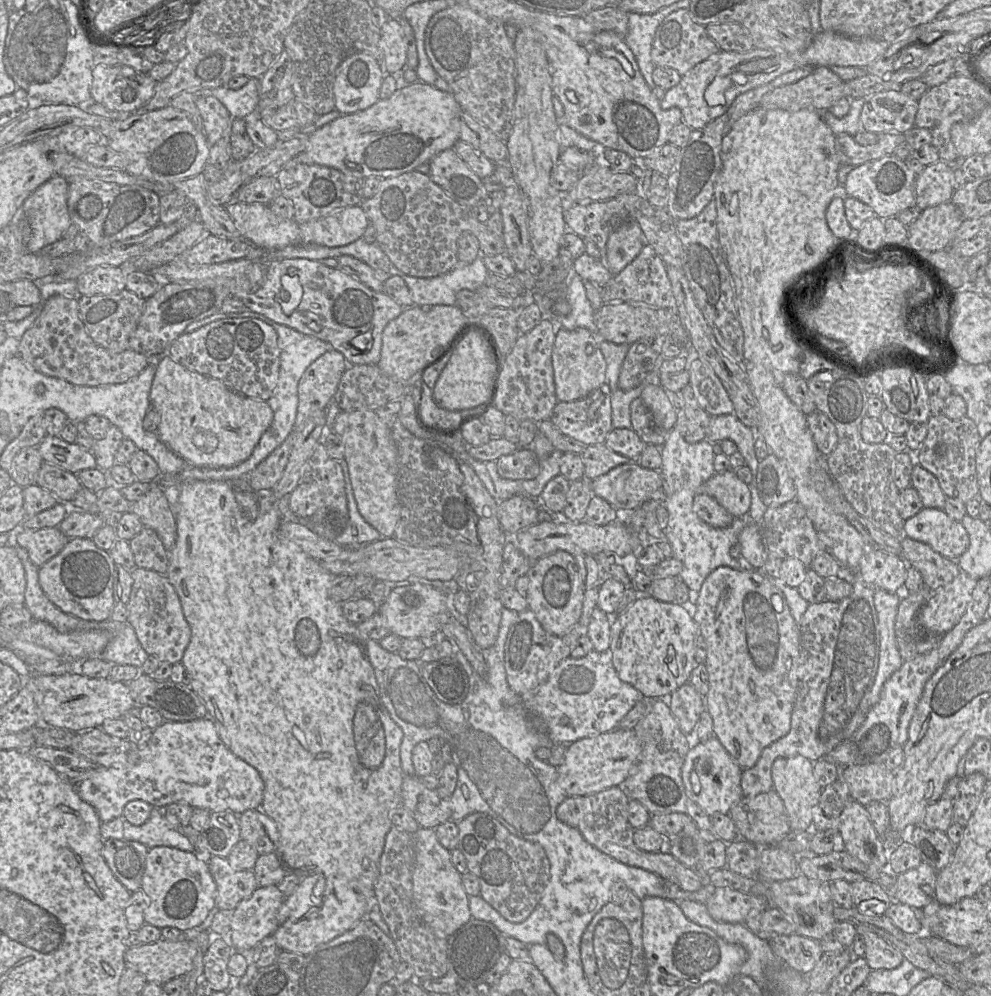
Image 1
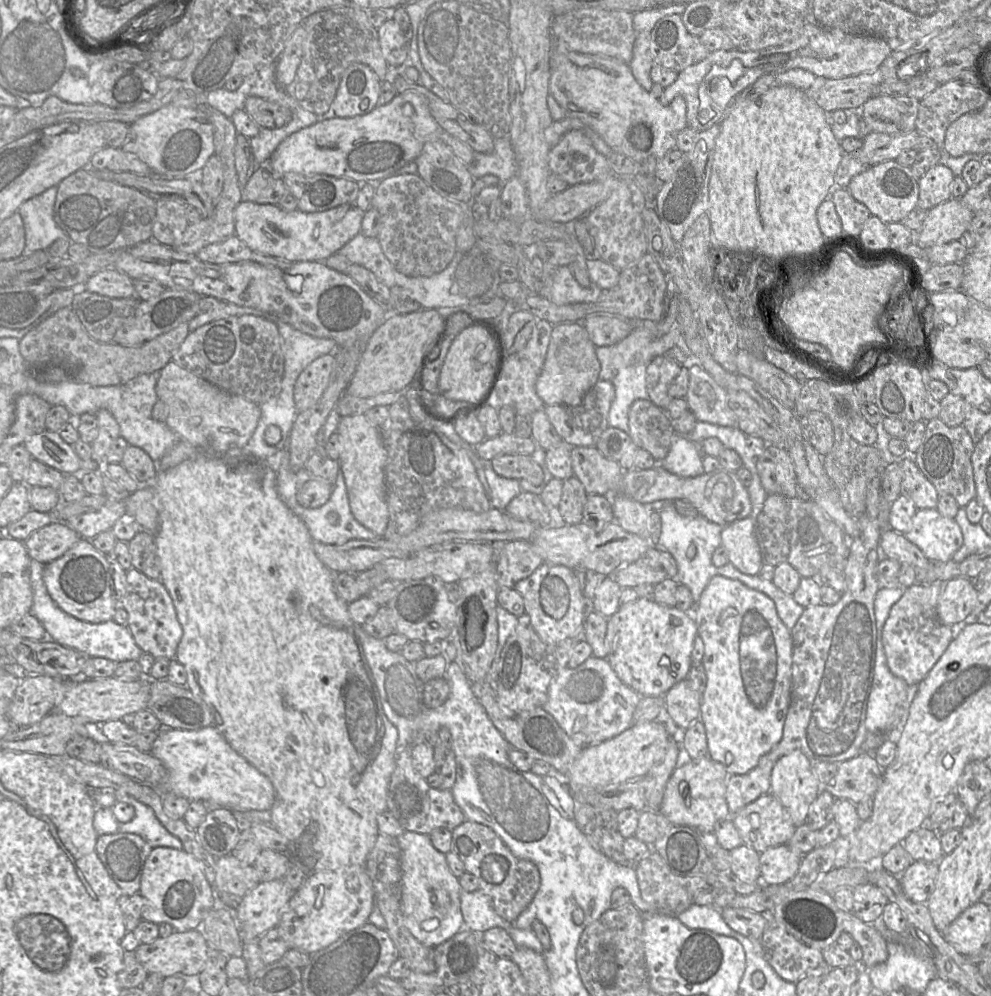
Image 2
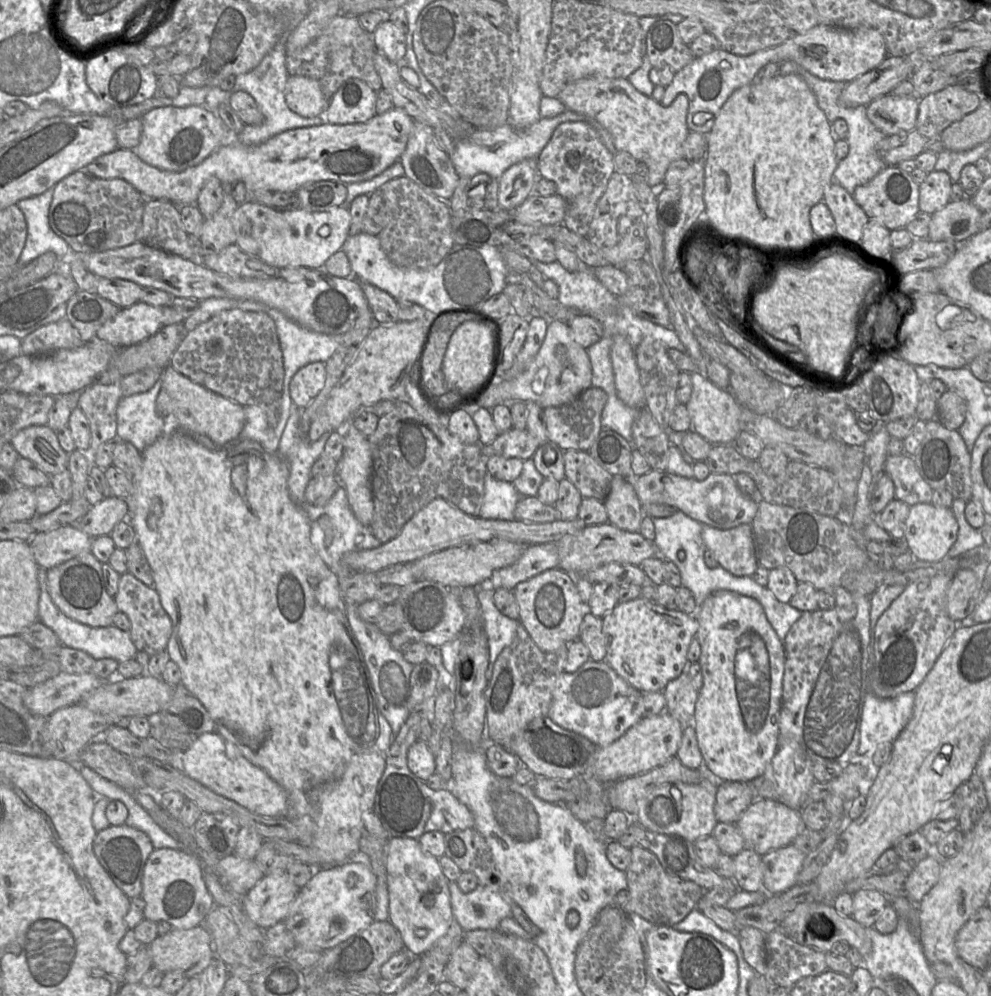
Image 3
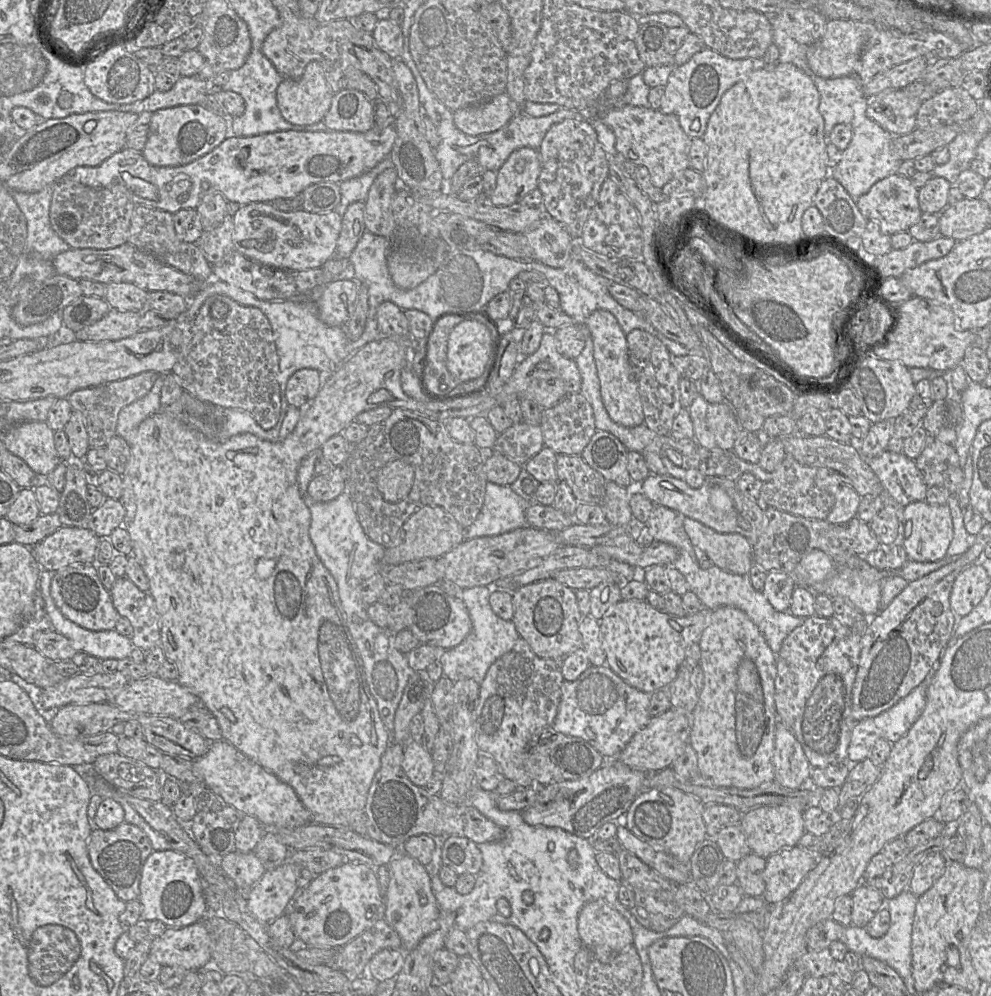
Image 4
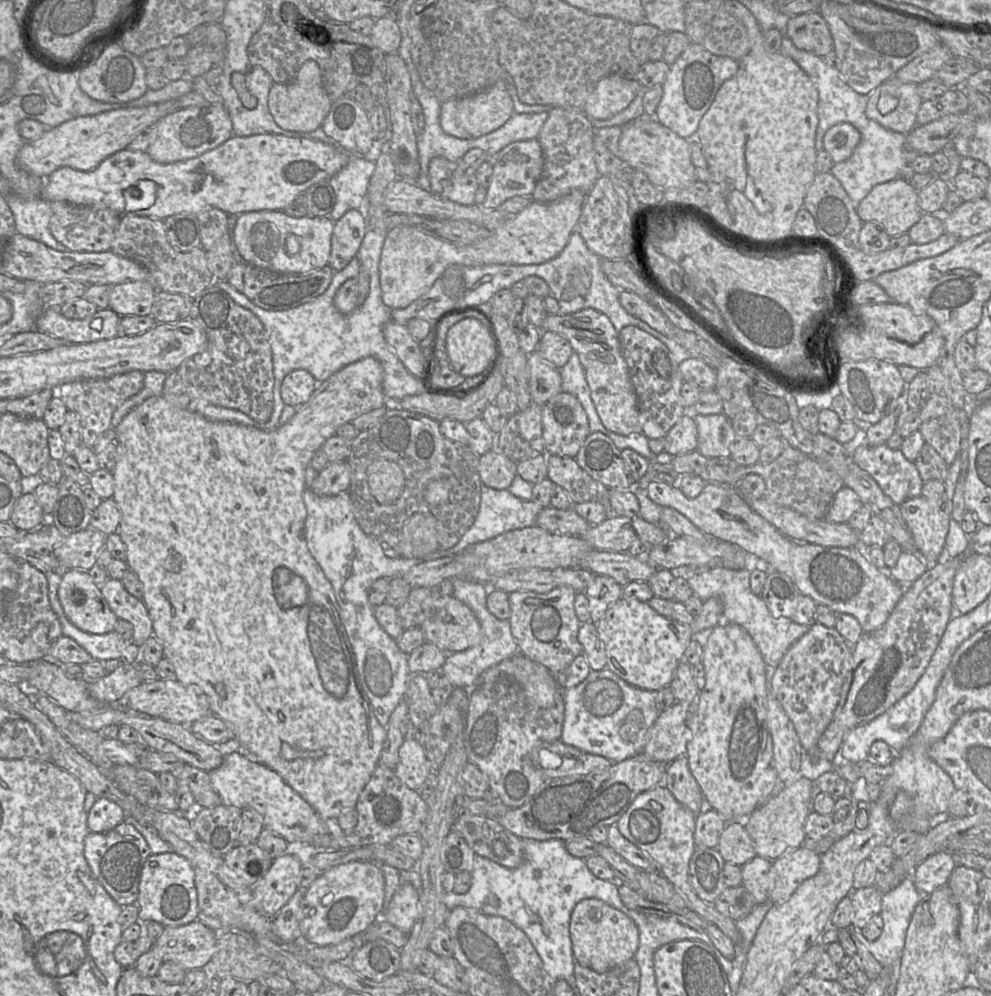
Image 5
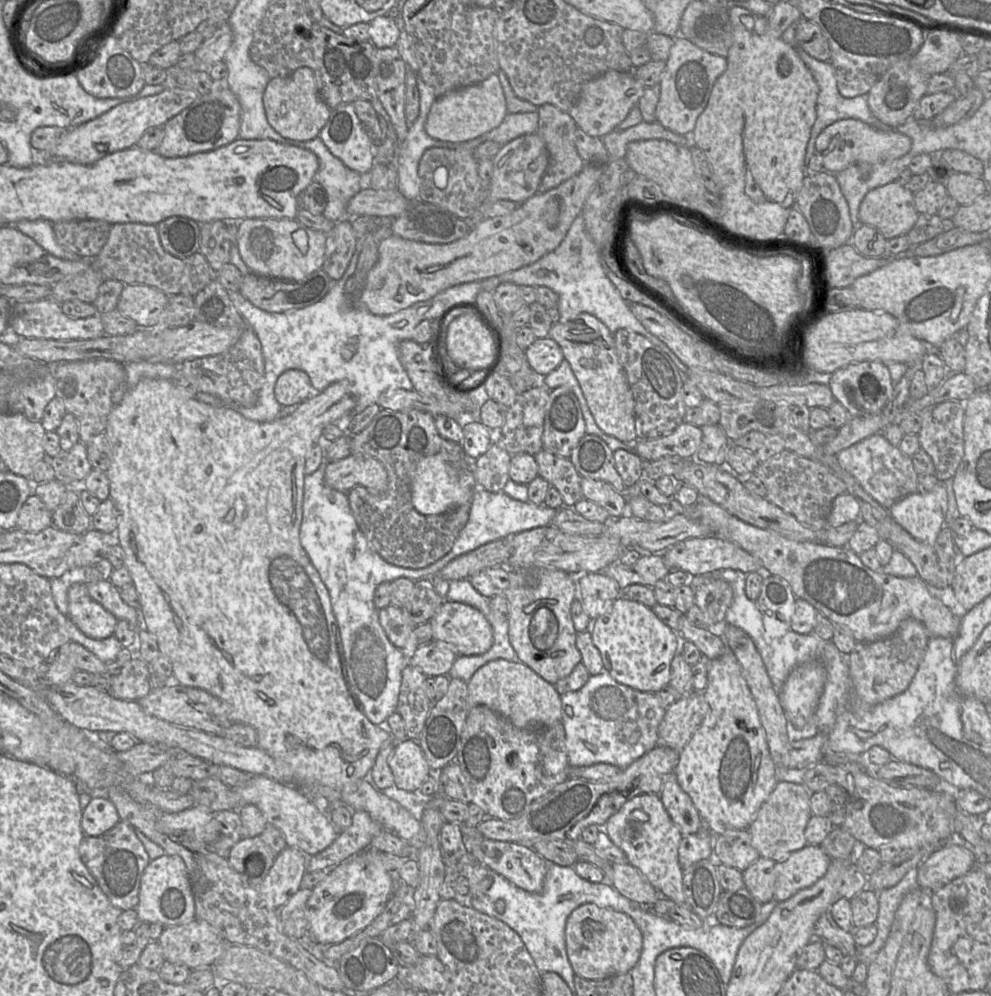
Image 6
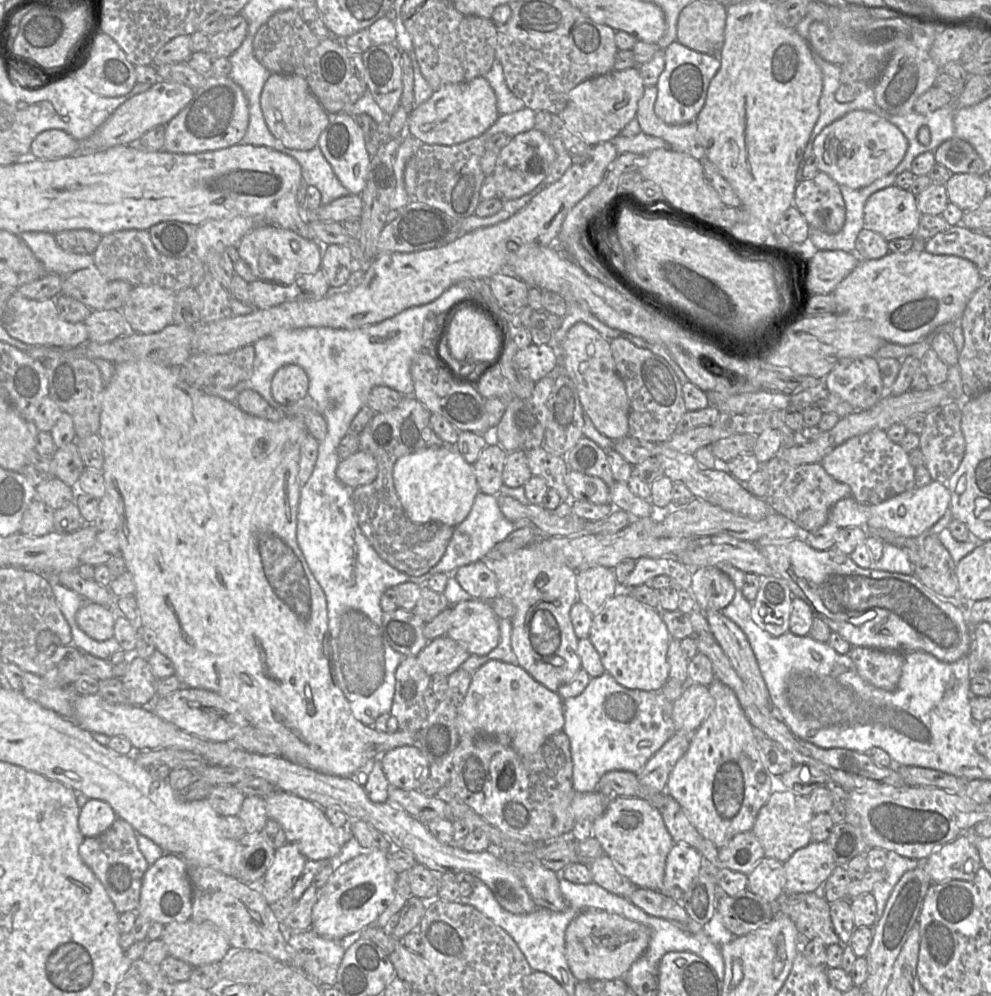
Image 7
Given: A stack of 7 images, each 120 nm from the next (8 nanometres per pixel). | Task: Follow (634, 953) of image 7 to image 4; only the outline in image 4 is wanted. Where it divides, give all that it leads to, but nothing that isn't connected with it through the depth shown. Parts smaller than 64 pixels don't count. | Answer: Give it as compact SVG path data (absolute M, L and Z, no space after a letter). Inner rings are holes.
M602 899L584 904L578 915L577 929L583 946L591 949L601 962L608 962L633 944L633 932L626 918Z

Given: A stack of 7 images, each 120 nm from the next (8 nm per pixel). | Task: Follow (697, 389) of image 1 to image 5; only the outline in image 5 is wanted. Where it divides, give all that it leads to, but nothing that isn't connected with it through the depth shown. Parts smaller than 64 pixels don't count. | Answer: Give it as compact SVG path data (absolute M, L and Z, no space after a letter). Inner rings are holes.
M724 413L694 415L697 425L697 450L705 457L730 457L730 444L736 434Z

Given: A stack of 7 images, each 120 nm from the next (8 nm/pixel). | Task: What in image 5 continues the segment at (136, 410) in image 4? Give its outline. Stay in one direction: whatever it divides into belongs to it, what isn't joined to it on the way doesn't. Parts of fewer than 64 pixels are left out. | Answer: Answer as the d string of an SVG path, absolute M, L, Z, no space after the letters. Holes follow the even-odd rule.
M160 371L144 373L143 388L115 410L112 416L111 428L115 429L131 410L142 404L146 399L160 396L163 392L166 377L167 374Z

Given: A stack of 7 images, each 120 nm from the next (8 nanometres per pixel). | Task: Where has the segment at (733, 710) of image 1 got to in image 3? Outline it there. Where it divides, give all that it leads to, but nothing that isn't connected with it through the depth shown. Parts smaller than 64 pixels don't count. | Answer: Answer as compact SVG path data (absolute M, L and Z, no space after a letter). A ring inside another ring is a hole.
M720 590L712 593L704 600L702 605L697 608L694 615L699 623L699 628L696 632L696 639L699 641L701 646L701 655L697 663L701 666L703 675L703 686L698 692L698 699L692 723L696 731L698 746L703 757L703 764L700 768L706 772L710 772L714 777L721 780L721 782L751 782L764 774L770 775L770 762L779 745L779 716L785 665L784 643L779 639L775 630L767 620L762 605L754 598L733 591Z

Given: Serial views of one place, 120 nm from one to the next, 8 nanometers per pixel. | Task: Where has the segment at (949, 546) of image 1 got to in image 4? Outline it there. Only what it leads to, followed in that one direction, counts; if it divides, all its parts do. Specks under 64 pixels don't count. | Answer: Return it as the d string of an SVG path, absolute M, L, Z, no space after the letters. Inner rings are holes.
M926 501L908 504L902 509L899 541L905 549L908 560L935 562L947 556L947 549L953 538L953 524L947 504L930 505Z

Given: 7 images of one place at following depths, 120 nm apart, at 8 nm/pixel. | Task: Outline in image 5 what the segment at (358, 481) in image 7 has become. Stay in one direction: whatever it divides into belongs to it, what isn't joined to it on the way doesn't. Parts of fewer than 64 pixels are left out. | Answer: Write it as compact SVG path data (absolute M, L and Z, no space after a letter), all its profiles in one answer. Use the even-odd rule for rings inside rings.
M376 459L366 470L372 496L379 504L393 504L401 496L405 477L400 466L386 459ZM347 461L329 463L311 485L311 490L318 496L336 496L349 489L351 481L350 467Z

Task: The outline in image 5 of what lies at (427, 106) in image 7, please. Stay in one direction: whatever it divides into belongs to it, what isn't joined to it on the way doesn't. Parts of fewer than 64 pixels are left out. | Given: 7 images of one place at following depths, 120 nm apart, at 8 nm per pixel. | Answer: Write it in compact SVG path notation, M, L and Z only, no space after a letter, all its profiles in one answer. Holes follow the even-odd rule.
M499 79L489 88L462 98L451 99L441 104L440 125L443 131L460 139L476 139L503 126L514 114L512 98L505 79Z

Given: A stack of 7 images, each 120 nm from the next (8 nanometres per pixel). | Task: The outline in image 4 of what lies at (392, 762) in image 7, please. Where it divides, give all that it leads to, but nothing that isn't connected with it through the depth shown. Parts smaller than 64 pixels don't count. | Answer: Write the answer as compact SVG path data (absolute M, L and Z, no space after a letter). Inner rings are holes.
M411 739L405 744L402 768L414 785L424 787L434 772L432 756L421 743Z

